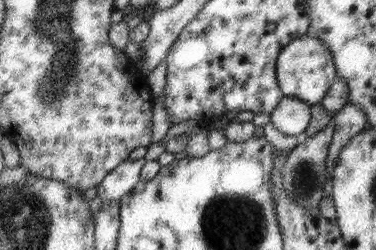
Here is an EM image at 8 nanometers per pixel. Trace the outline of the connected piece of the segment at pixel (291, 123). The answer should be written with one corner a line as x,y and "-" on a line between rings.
284,96
280,105
270,113
269,119
283,135
296,136
309,127
311,108
312,106
300,99

